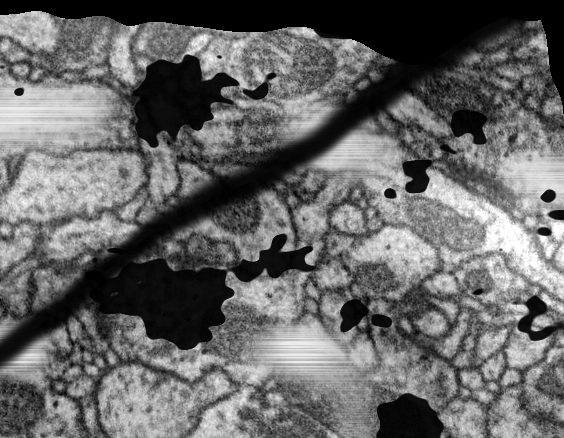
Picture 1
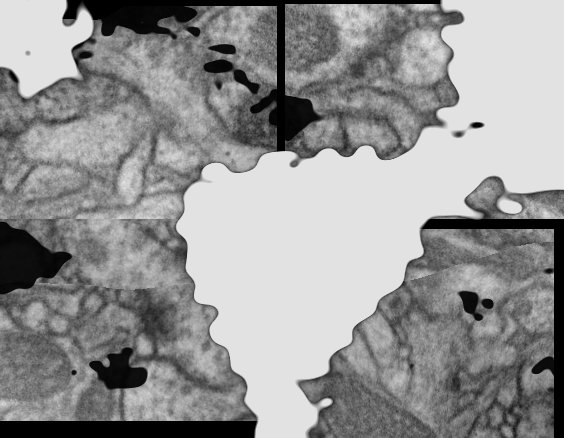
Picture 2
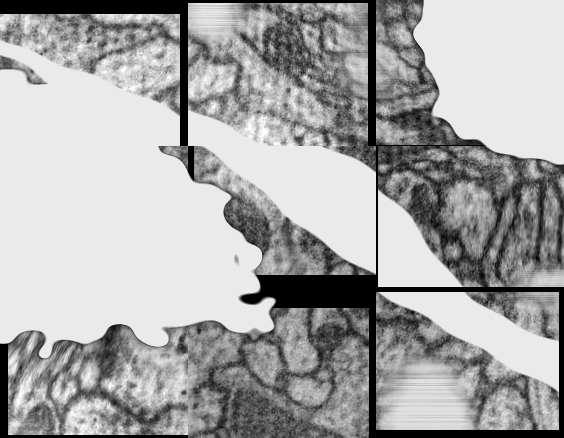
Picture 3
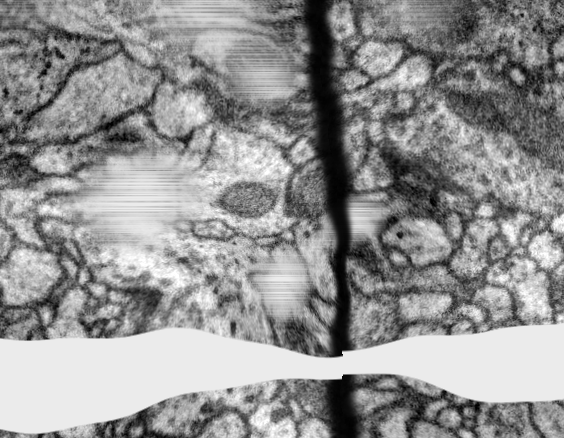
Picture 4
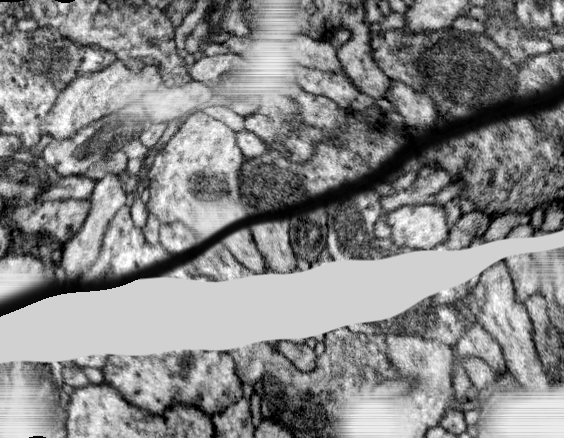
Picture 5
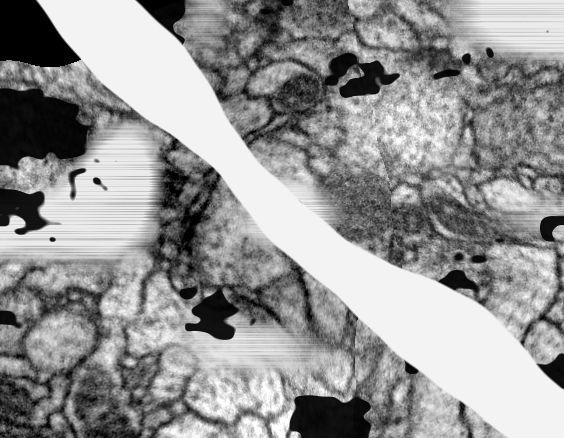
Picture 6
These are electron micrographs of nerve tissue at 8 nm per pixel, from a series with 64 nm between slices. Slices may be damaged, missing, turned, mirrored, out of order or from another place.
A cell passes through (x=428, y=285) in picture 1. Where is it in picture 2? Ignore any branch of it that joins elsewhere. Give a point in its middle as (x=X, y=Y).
(x=486, y=326)

